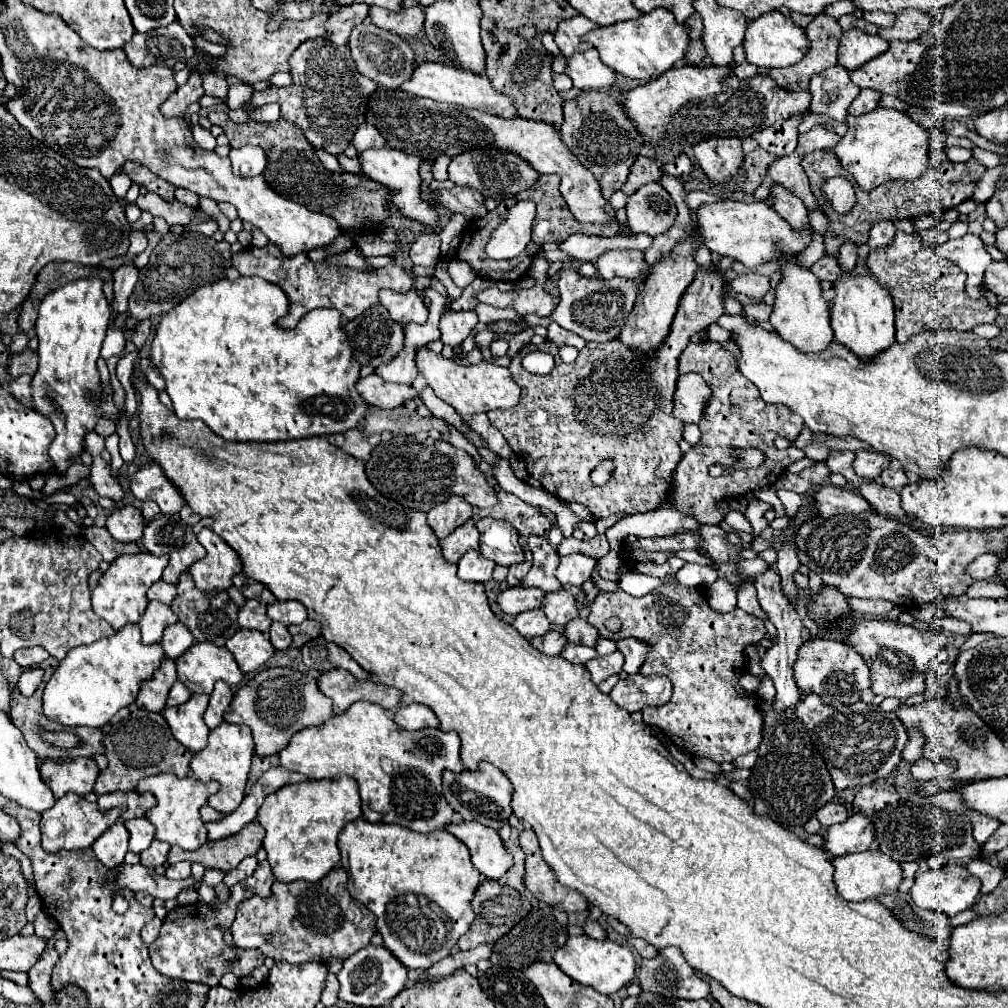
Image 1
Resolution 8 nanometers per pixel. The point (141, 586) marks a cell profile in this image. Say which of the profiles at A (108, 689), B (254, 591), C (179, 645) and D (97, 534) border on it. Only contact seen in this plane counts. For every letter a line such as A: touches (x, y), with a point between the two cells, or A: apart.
A: touches (125, 624)
B: apart
C: apart
D: touches (124, 554)

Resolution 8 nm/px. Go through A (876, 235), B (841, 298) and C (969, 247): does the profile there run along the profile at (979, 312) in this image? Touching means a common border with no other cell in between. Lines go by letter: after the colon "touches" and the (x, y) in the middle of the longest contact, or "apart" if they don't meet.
A: touches (887, 246)
B: touches (892, 302)
C: touches (960, 270)

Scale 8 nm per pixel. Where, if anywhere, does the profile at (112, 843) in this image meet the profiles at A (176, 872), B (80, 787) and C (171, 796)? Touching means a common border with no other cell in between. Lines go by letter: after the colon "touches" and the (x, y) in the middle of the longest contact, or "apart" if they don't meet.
A: apart
B: apart
C: apart

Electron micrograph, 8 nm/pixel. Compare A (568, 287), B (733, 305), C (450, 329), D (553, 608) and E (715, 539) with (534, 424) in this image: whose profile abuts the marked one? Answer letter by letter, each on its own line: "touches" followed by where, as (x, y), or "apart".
A: touches (602, 342)
B: touches (722, 298)
C: apart
D: apart
E: apart

